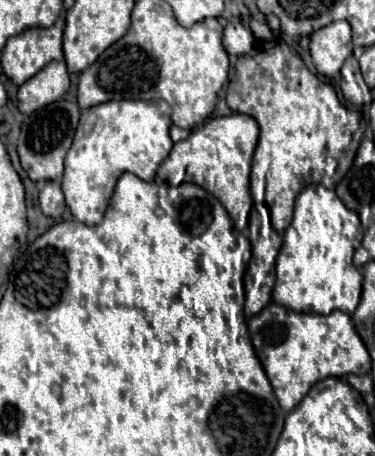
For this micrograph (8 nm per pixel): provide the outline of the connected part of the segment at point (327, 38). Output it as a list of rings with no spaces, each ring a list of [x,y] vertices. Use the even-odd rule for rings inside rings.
[[[335,21],[321,27],[311,35],[311,59],[317,71],[325,77],[339,75],[341,65],[349,55],[353,55],[351,27],[347,21]]]

